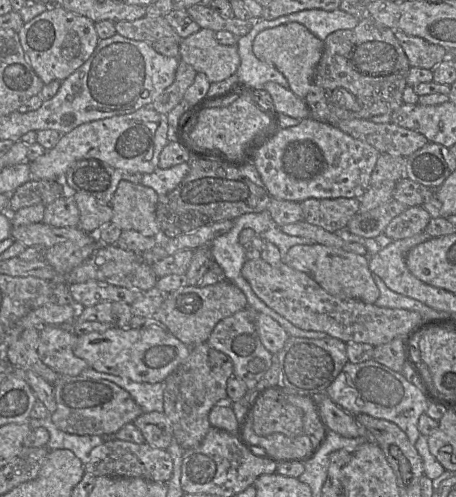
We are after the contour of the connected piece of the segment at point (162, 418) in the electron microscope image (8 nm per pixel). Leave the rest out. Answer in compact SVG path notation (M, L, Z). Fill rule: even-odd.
M164 412L142 413L133 424L153 447L168 449L173 441L172 427Z

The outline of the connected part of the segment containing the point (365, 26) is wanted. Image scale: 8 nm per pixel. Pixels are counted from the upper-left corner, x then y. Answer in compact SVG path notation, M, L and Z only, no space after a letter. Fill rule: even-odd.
M372 17L359 20L353 29L337 30L327 36L310 90L304 98L309 116L317 121L336 125L342 120L370 119L392 114L403 104L410 69L408 58L395 37L395 32ZM345 88L358 99L361 110L350 111L332 102L332 91Z

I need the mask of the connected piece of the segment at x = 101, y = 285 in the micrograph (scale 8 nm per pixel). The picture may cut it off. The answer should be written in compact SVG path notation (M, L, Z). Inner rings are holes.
M94 280L72 283L69 285L69 291L79 308L102 302L124 302L131 305L145 292Z

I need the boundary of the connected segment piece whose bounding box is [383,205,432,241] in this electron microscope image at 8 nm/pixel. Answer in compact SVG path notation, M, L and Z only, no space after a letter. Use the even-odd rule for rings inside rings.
M422 205L407 207L404 212L391 220L383 233L393 241L409 238L424 232L431 218Z

